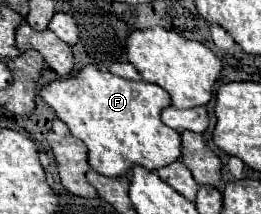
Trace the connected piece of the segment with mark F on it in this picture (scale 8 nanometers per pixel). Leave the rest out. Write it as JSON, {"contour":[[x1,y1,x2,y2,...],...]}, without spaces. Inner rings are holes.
{"contour":[[85,66,69,78,47,84,41,90,41,98,69,126,71,134,85,142,91,168,103,176,125,176,133,166,155,172,181,158,181,134,161,122,161,110,171,106,171,98,157,84,133,82,101,72,95,66]]}

